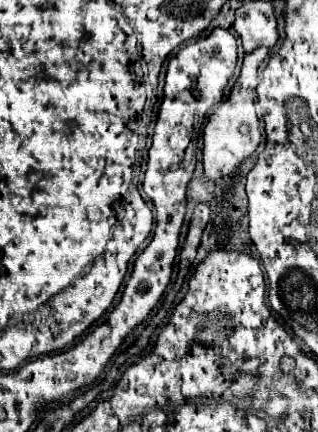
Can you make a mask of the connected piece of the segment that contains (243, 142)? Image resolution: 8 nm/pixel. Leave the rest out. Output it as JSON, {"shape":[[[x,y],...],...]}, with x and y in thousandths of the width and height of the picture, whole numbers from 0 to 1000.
{"shape":[[[805,111],[792,125],[767,130],[767,148],[748,176],[748,190],[723,208],[723,222],[667,255],[667,269],[642,296],[642,343],[635,343],[635,380],[642,407],[667,421],[723,407],[748,394],[811,343],[824,324],[824,282],[799,250],[805,231],[805,199],[811,199],[811,157],[836,139],[843,111]]]}

